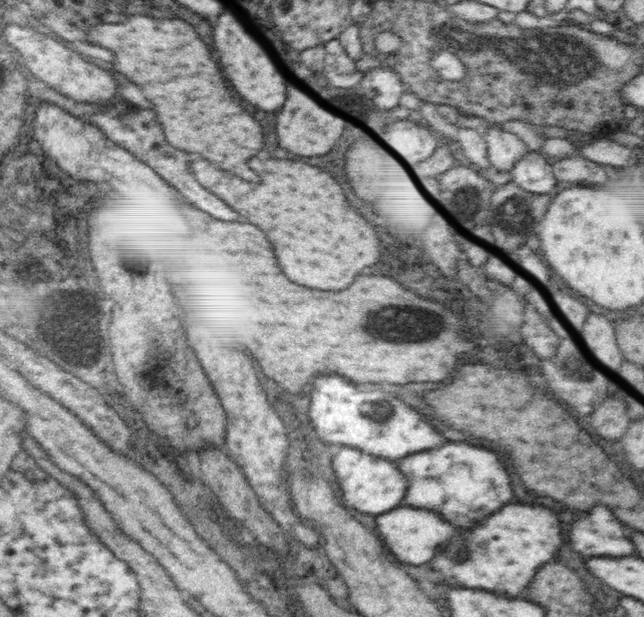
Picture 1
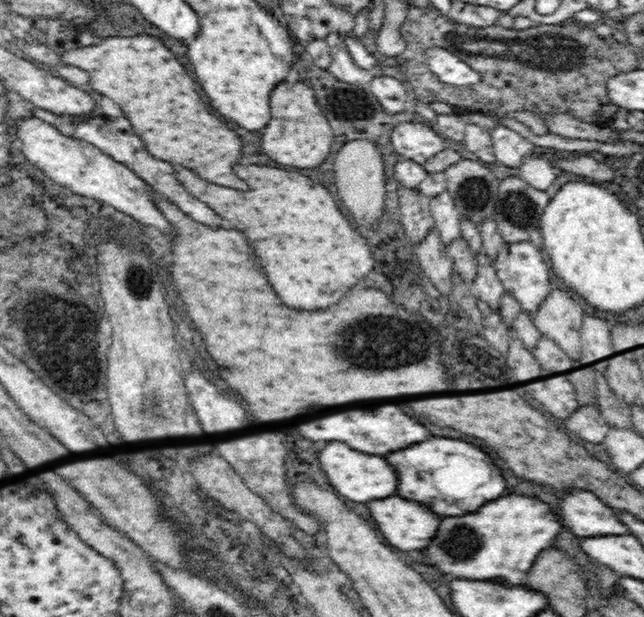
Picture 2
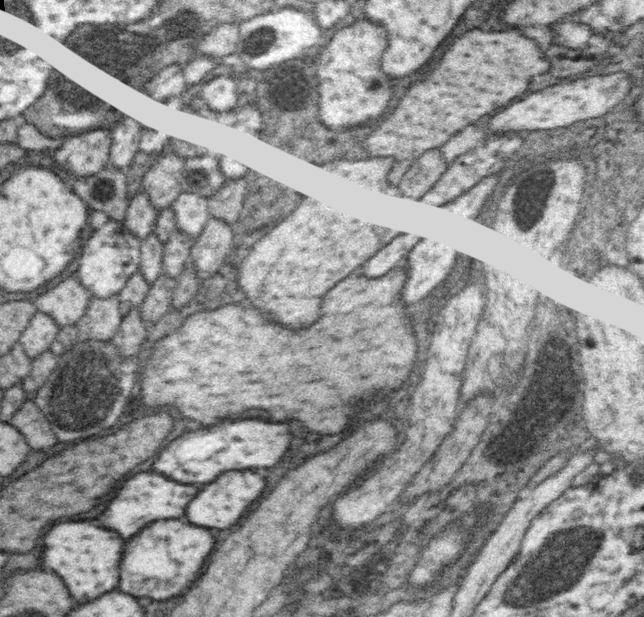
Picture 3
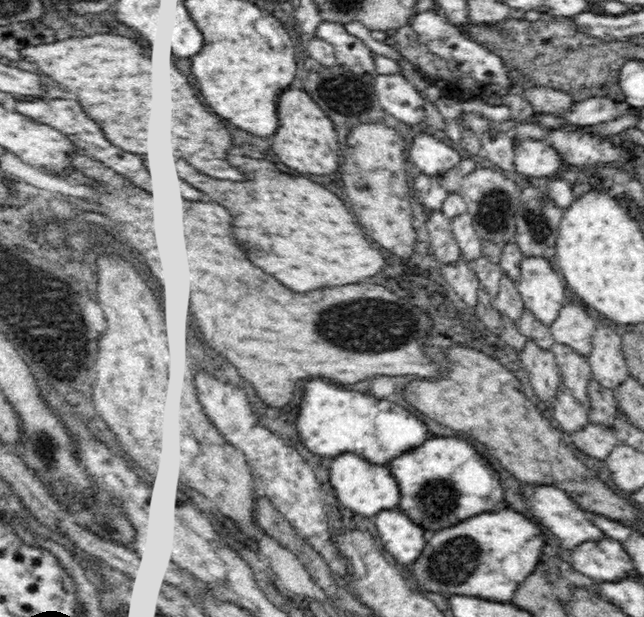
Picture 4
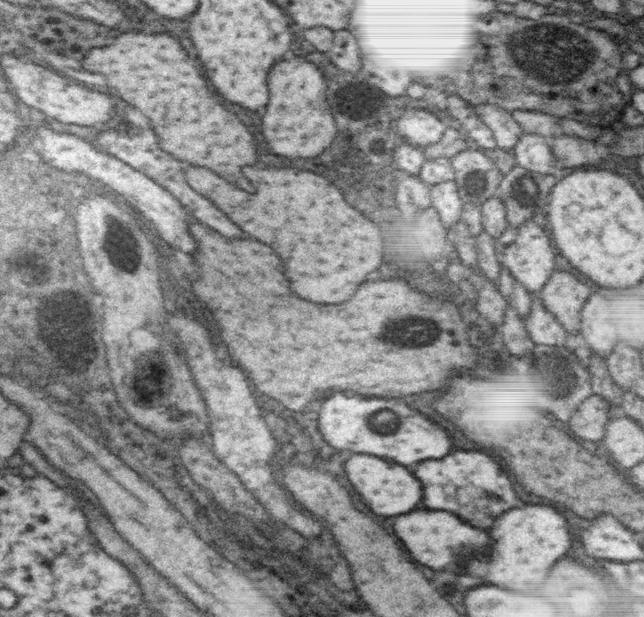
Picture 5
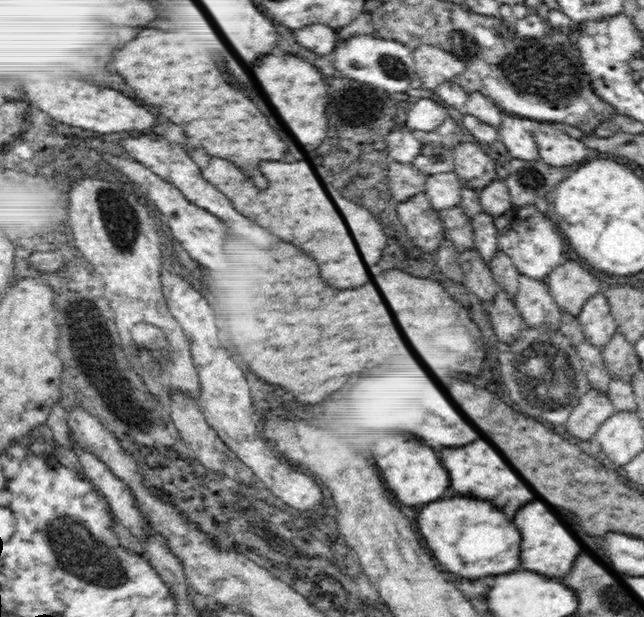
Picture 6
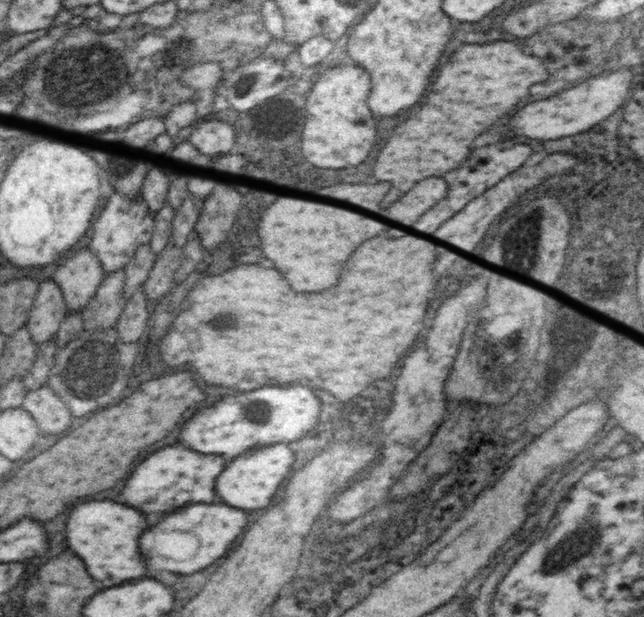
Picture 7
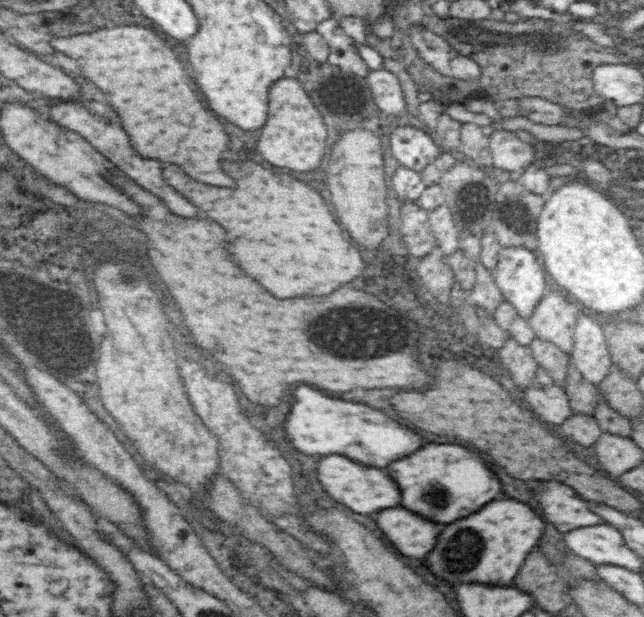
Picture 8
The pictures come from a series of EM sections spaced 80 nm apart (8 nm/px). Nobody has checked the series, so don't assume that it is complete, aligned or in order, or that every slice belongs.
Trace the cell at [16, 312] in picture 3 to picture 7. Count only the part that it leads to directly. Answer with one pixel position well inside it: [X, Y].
[11, 305]

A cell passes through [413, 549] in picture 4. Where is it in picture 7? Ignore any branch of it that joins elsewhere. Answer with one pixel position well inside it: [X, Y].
[190, 540]

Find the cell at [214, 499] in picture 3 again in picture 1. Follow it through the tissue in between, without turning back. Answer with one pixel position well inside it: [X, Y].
[370, 485]

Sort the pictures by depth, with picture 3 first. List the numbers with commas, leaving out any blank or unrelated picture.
3, 6, 7, 5, 1, 2, 8, 4

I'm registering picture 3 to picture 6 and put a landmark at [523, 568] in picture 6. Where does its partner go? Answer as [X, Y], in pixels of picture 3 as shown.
[121, 591]

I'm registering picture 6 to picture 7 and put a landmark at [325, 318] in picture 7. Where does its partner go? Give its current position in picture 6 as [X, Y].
[326, 317]

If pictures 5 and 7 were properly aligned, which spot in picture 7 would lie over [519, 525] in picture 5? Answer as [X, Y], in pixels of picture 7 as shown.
[126, 520]

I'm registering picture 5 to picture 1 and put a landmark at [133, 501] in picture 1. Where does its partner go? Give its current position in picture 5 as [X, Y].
[123, 505]

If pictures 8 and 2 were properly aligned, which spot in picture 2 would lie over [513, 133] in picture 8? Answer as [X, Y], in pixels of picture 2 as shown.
[518, 137]

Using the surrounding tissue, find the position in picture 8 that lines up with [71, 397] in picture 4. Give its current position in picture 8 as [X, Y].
[76, 398]

